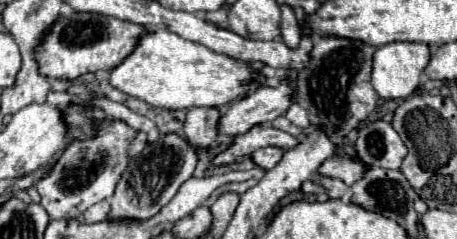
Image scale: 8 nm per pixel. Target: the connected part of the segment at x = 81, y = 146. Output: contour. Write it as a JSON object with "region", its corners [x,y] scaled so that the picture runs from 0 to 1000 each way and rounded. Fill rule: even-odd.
{"region":[[[221,498],[217,565],[190,590],[160,590],[125,657],[125,690],[103,724],[98,749],[81,766],[90,816],[90,858],[112,916],[164,916],[186,891],[199,858],[239,833],[252,799],[252,774],[265,724],[278,699],[278,623],[295,548],[274,506],[230,506]]]}

